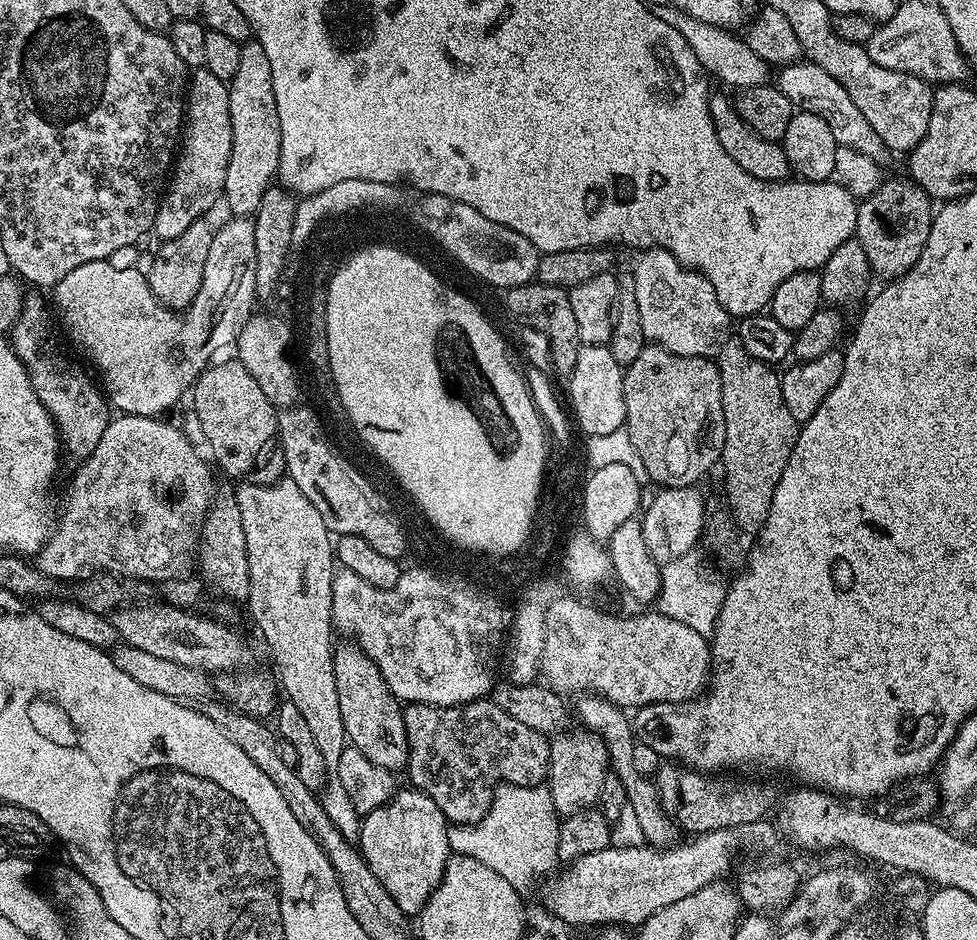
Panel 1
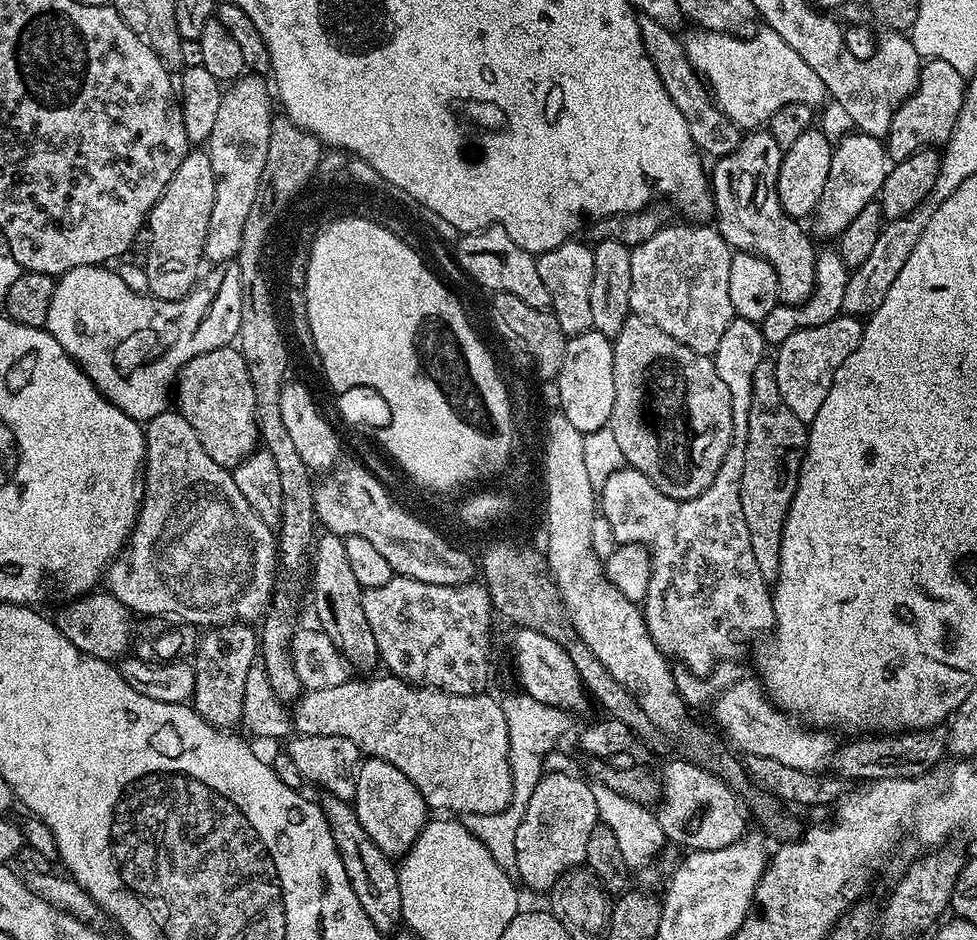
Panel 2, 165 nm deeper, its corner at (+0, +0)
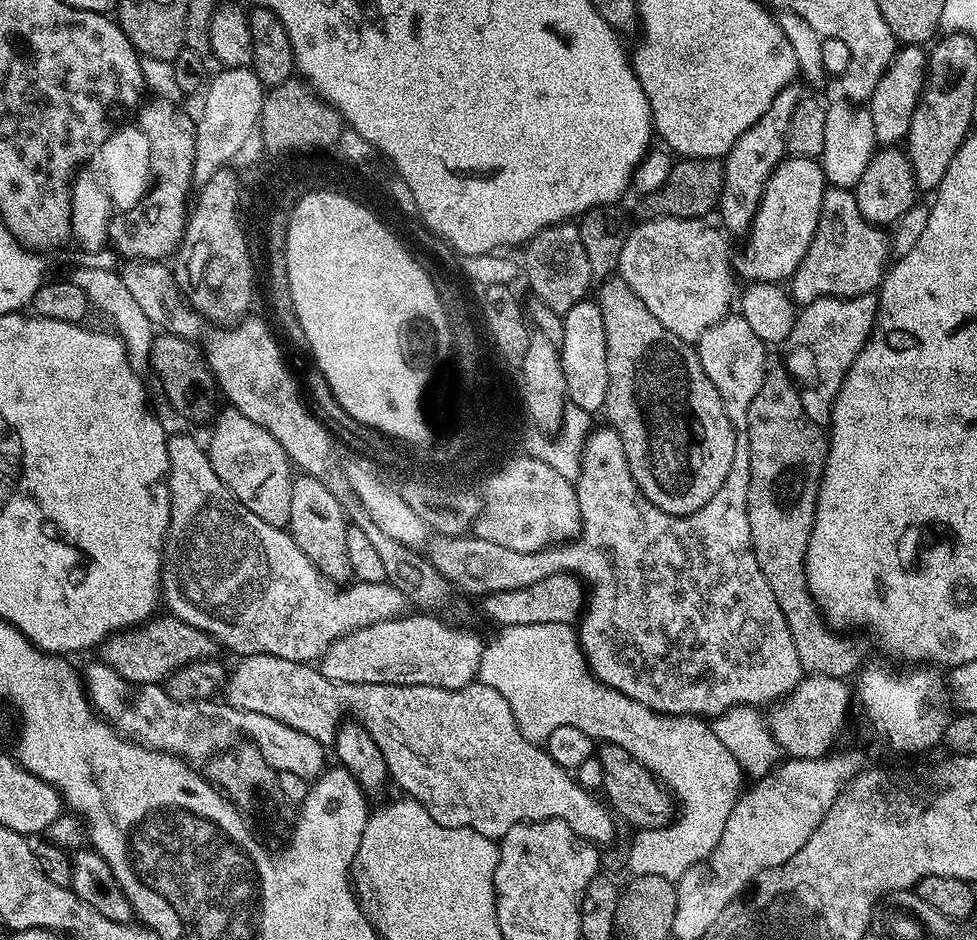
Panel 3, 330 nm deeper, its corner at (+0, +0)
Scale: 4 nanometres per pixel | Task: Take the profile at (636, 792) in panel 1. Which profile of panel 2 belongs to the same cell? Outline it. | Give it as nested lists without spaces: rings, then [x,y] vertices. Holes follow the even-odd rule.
[[[516,628],[512,636],[512,652],[516,655],[516,672],[520,675],[520,684],[523,695],[534,698],[538,702],[548,705],[549,708],[563,708],[573,710],[580,708],[586,699],[586,687],[580,680],[570,654],[554,638],[546,638],[538,630]]]

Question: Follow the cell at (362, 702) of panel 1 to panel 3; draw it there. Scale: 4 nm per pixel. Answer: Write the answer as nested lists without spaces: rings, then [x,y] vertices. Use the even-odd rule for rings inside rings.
[[[300,474],[293,479],[287,531],[292,533],[298,550],[302,550],[306,558],[310,558],[310,562],[329,582],[348,582],[353,579],[350,558],[346,554],[348,527],[350,521],[344,514],[340,499],[330,494],[330,490],[326,490],[326,486],[318,482],[318,478]]]

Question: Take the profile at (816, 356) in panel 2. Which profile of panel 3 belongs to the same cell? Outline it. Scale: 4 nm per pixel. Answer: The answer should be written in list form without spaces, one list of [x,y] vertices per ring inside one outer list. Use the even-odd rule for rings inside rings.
[[[875,295],[855,296],[849,300],[842,296],[827,296],[803,305],[797,311],[796,321],[786,341],[788,375],[796,381],[802,398],[806,418],[821,426],[831,425],[832,407],[838,390],[862,346],[876,325],[878,300]]]

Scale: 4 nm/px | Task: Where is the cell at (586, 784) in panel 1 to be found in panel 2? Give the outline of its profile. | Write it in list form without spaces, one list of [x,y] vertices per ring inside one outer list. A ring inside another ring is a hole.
[[[549,772],[540,777],[538,786],[534,786],[534,794],[530,794],[526,814],[522,814],[522,822],[518,822],[518,835],[514,838],[514,870],[517,875],[520,874],[518,880],[523,887],[525,884],[528,888],[537,888],[542,894],[547,893],[568,871],[585,863],[586,846],[589,845],[591,832],[597,826],[600,815],[594,802],[592,784],[587,779],[579,780],[578,776]]]

